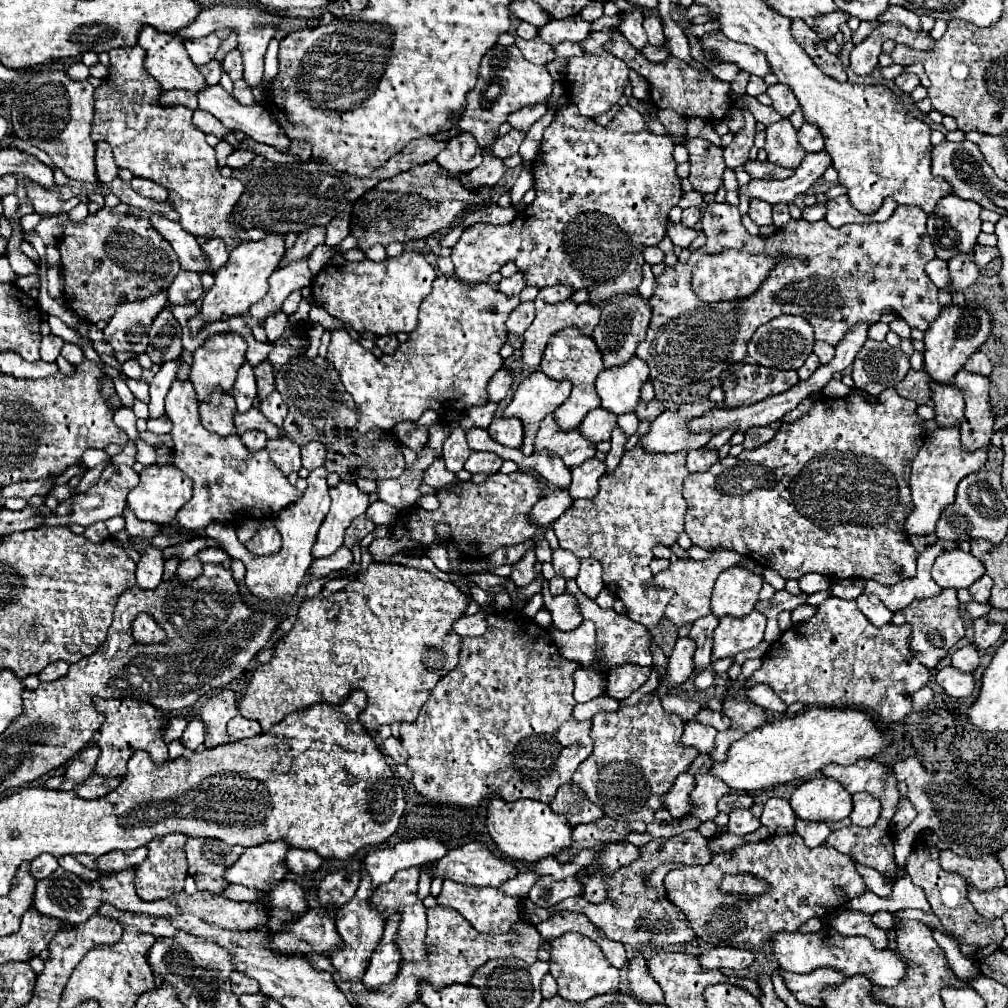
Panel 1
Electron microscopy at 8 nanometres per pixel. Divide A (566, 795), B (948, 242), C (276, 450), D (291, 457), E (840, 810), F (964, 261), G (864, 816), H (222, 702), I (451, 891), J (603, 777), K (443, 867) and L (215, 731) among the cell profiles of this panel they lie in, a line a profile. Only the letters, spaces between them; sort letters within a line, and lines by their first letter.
A
B
C D
E
F
G
H L
I
J
K

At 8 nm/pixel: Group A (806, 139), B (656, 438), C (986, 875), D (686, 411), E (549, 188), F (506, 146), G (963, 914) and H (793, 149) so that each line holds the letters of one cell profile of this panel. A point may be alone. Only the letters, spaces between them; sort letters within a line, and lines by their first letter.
A
B D
C
E
F
G
H

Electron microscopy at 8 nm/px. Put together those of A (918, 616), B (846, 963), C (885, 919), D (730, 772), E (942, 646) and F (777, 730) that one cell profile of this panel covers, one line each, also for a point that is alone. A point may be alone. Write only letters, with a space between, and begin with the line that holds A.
A E
B
C
D F

